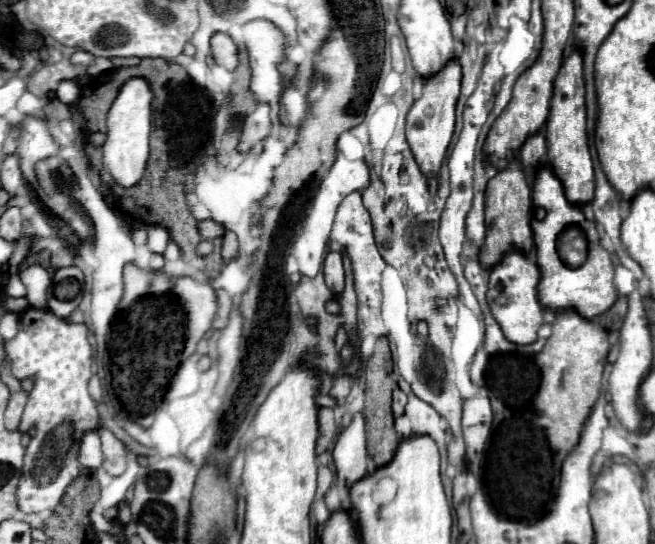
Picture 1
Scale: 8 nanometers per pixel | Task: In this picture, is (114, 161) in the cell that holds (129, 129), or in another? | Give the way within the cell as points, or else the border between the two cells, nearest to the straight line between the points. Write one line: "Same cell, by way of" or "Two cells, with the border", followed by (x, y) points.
Same cell, by way of (118, 145)

